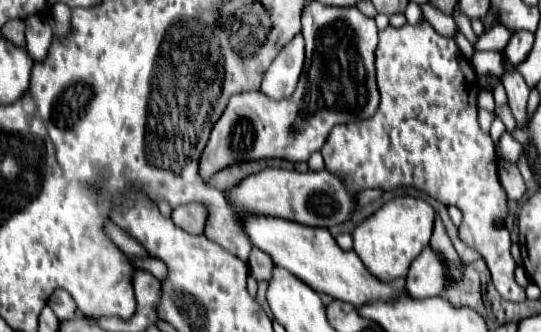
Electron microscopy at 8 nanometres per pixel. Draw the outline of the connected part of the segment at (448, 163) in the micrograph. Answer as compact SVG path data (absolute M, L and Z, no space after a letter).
M428 20L417 25L406 24L401 28L384 28L378 32L376 46L376 82L380 92L380 104L372 118L356 120L352 124L338 124L332 128L326 144L322 146L322 156L326 170L336 174L350 192L380 188L394 190L398 186L414 186L442 204L452 204L462 210L462 224L458 228L460 240L478 250L488 264L492 282L498 294L506 300L522 302L524 288L514 280L516 262L510 254L510 232L504 226L508 216L508 196L498 176L498 158L494 152L494 142L482 132L478 124L478 84L474 82L474 68L464 58L462 50L454 38L440 36Z

